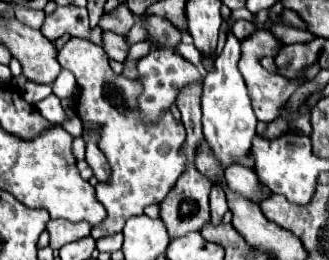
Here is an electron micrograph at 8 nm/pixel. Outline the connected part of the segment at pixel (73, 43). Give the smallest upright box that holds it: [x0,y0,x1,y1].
[59,38,185,238]

